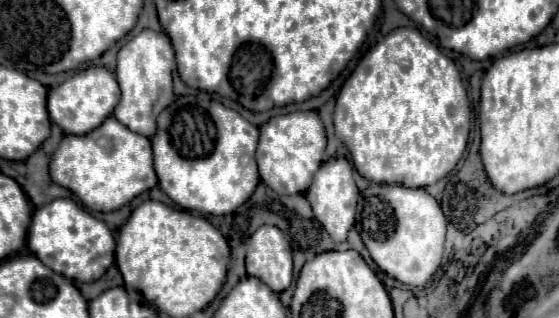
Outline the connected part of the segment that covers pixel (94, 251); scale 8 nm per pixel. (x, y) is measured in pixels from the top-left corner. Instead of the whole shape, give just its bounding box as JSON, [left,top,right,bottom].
[28,199,116,283]

